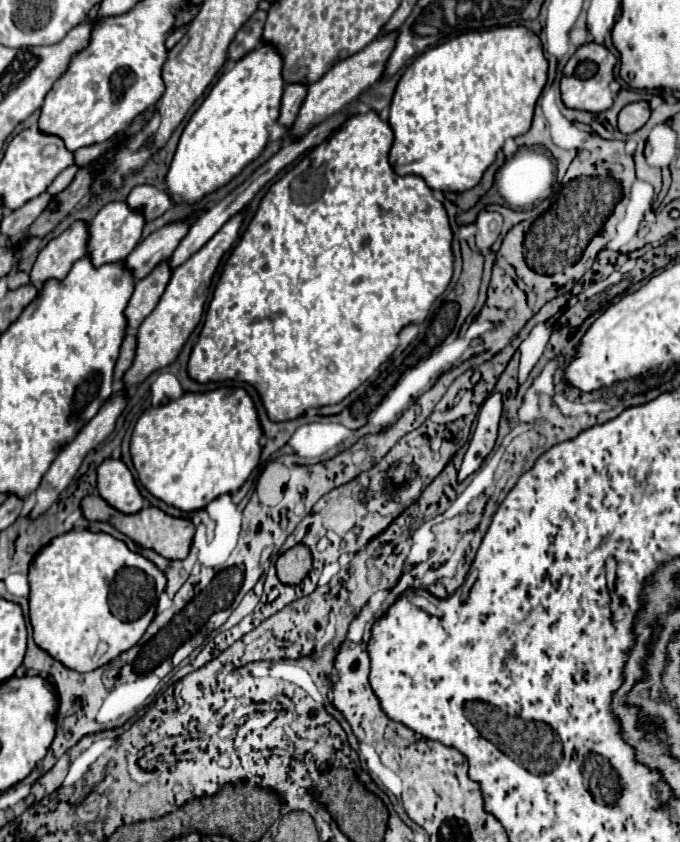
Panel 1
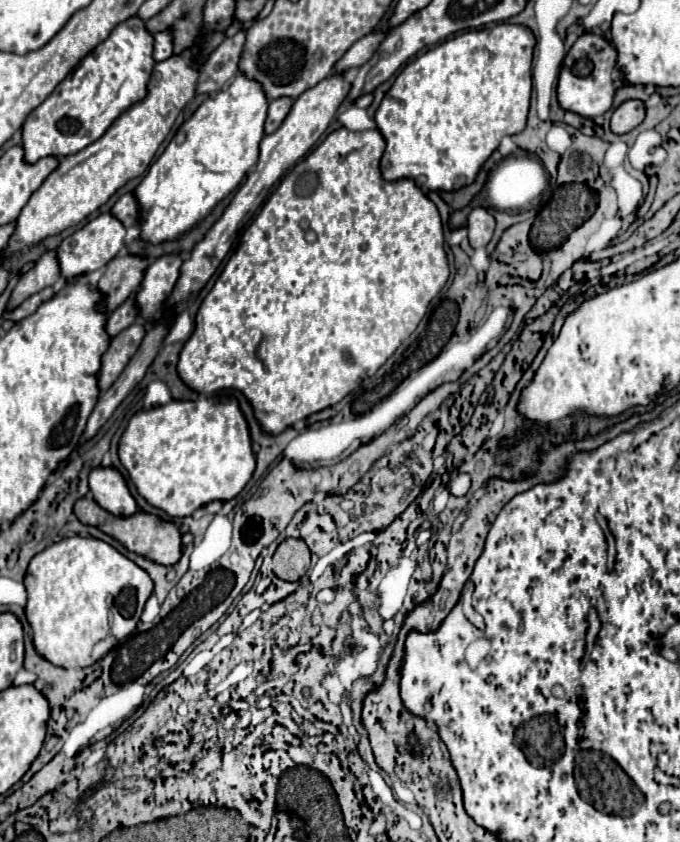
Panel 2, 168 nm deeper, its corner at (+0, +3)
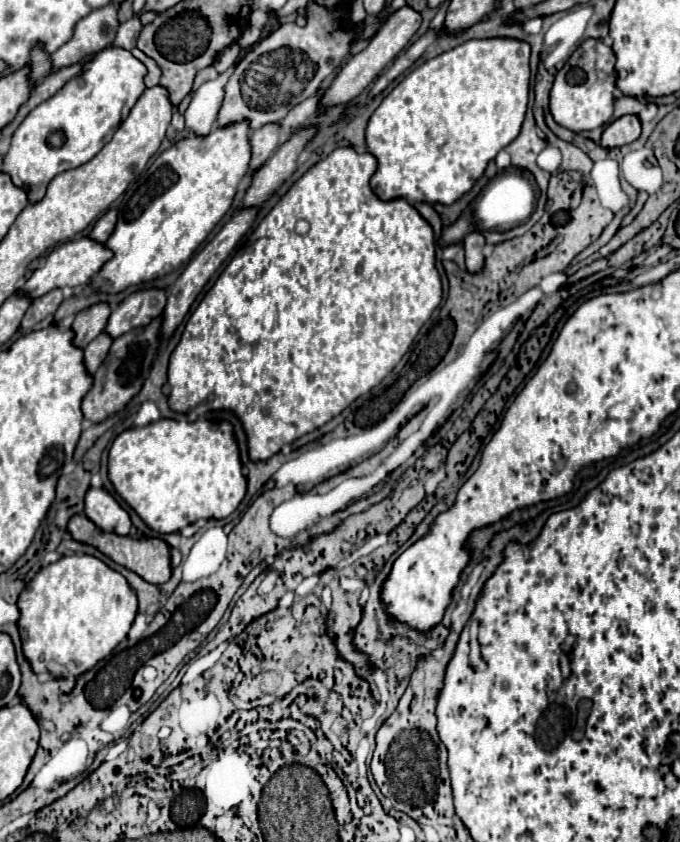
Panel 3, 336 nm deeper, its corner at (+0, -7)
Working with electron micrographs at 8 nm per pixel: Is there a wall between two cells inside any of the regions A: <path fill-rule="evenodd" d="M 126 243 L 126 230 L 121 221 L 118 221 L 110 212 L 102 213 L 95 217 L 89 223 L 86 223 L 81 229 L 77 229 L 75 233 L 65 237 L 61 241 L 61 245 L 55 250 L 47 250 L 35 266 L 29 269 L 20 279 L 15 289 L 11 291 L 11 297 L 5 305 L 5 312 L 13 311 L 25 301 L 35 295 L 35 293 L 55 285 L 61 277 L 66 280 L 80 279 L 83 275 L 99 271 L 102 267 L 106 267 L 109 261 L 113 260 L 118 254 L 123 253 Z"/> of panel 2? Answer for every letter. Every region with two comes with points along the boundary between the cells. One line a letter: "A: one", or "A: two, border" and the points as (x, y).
A: two, border (55, 249), (55, 257), (61, 276)

